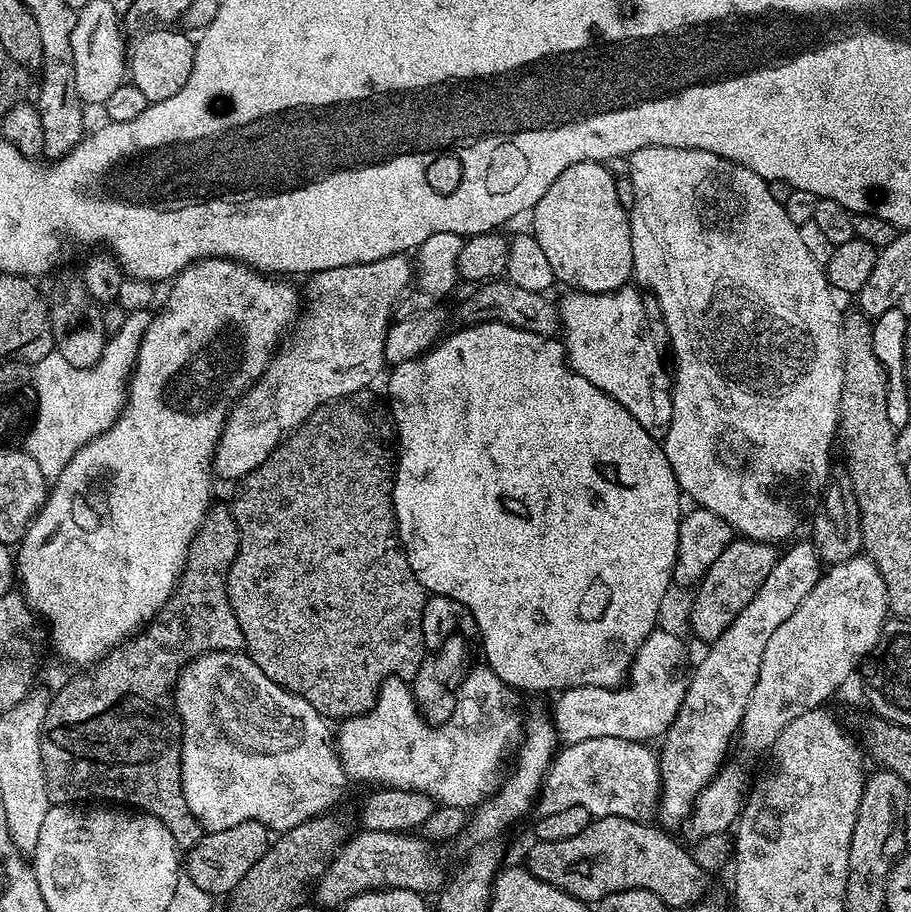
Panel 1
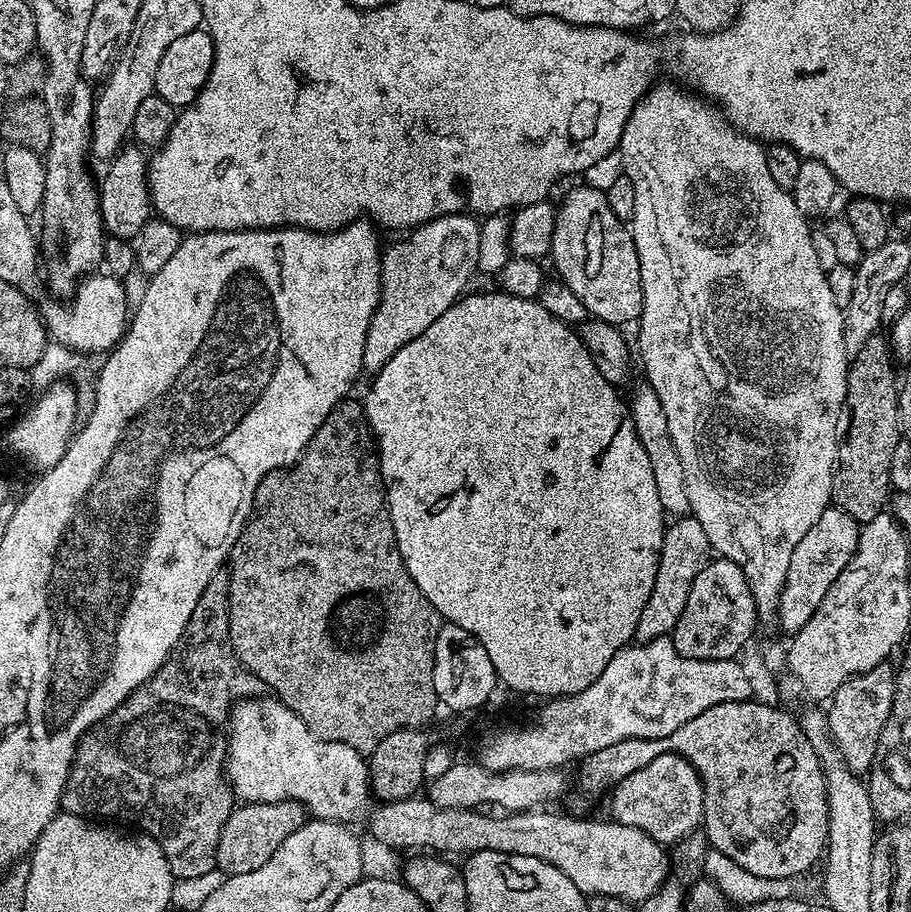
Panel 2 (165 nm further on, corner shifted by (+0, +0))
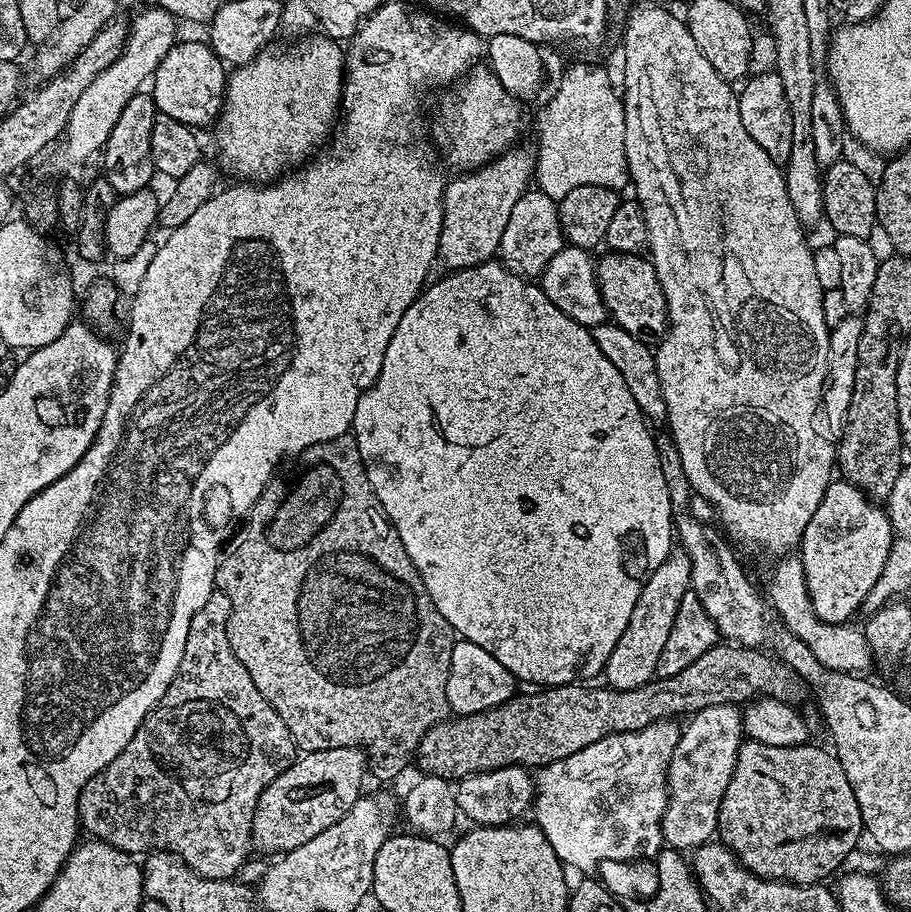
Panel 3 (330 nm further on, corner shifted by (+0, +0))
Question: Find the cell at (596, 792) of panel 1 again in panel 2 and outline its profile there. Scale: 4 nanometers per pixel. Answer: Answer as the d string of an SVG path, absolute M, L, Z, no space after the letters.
M662 752L640 770L634 770L611 789L612 816L618 824L634 826L665 846L693 835L704 819L704 791L700 776L686 758Z

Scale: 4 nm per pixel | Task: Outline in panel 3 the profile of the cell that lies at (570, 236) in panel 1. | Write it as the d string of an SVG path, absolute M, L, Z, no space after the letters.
M608 250L605 253L596 265L596 281L611 323L622 327L644 344L655 345L663 340L668 330L668 311L666 298L662 294L662 282L658 282L651 259L634 252Z

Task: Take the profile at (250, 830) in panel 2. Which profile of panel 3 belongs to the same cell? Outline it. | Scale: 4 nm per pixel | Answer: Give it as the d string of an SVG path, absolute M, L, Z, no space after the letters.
M335 748L334 750L318 750L317 752L304 752L299 758L293 760L266 790L262 790L262 798L254 810L252 823L252 842L264 852L283 854L310 842L310 838L318 838L322 830L330 830L334 822L338 822L347 812L362 799L360 792L364 788L364 772L366 776L366 756L358 748Z

